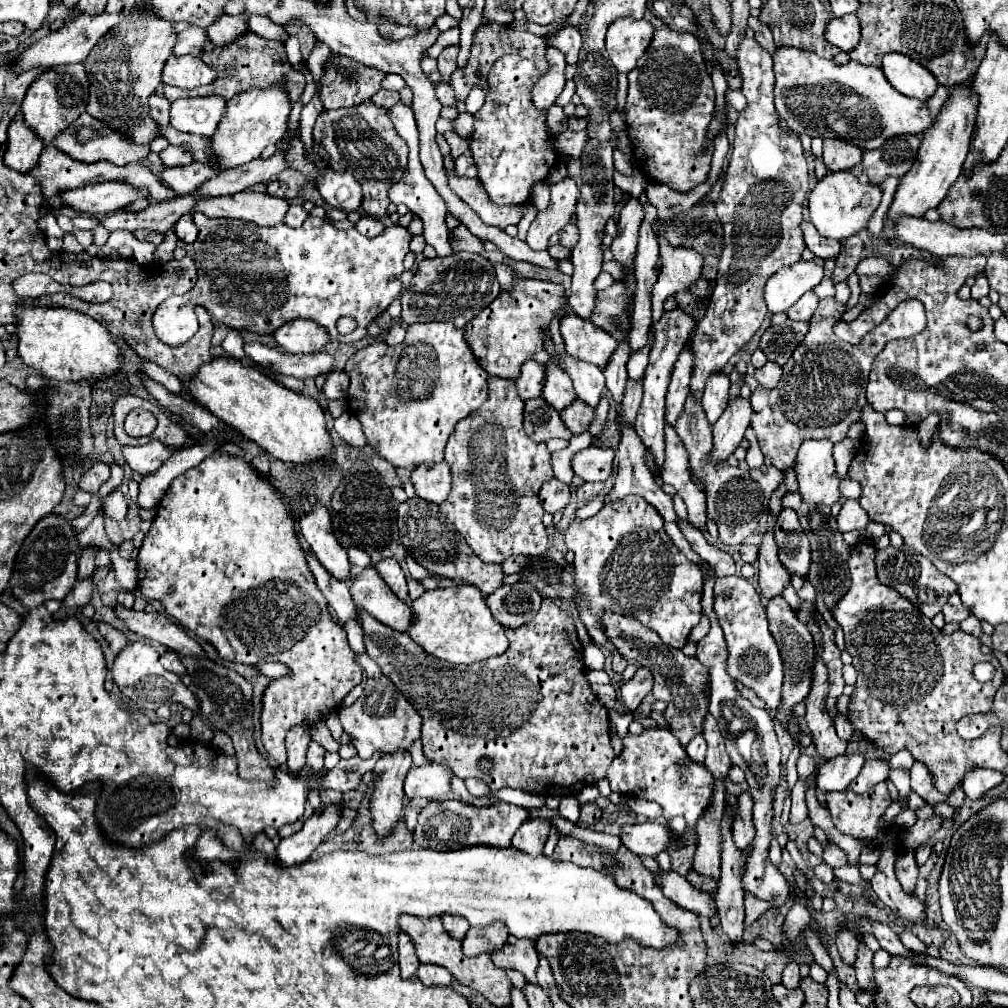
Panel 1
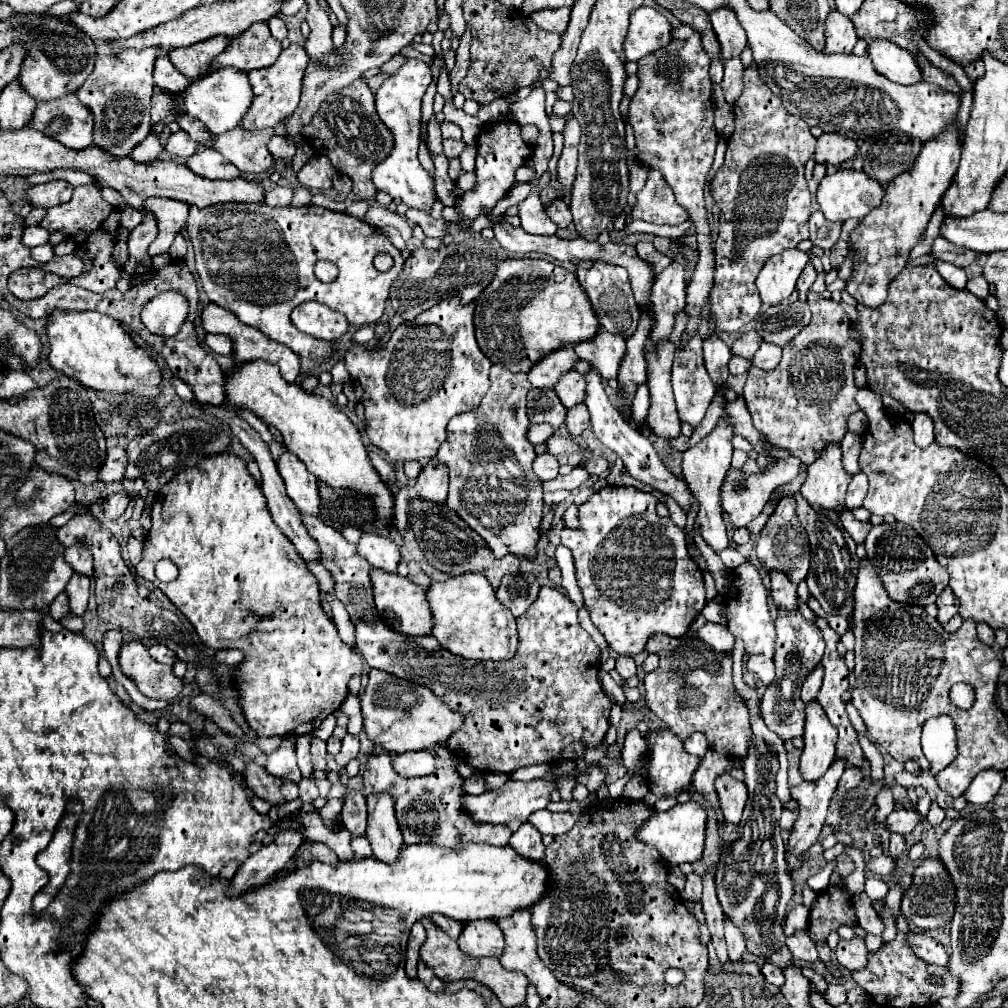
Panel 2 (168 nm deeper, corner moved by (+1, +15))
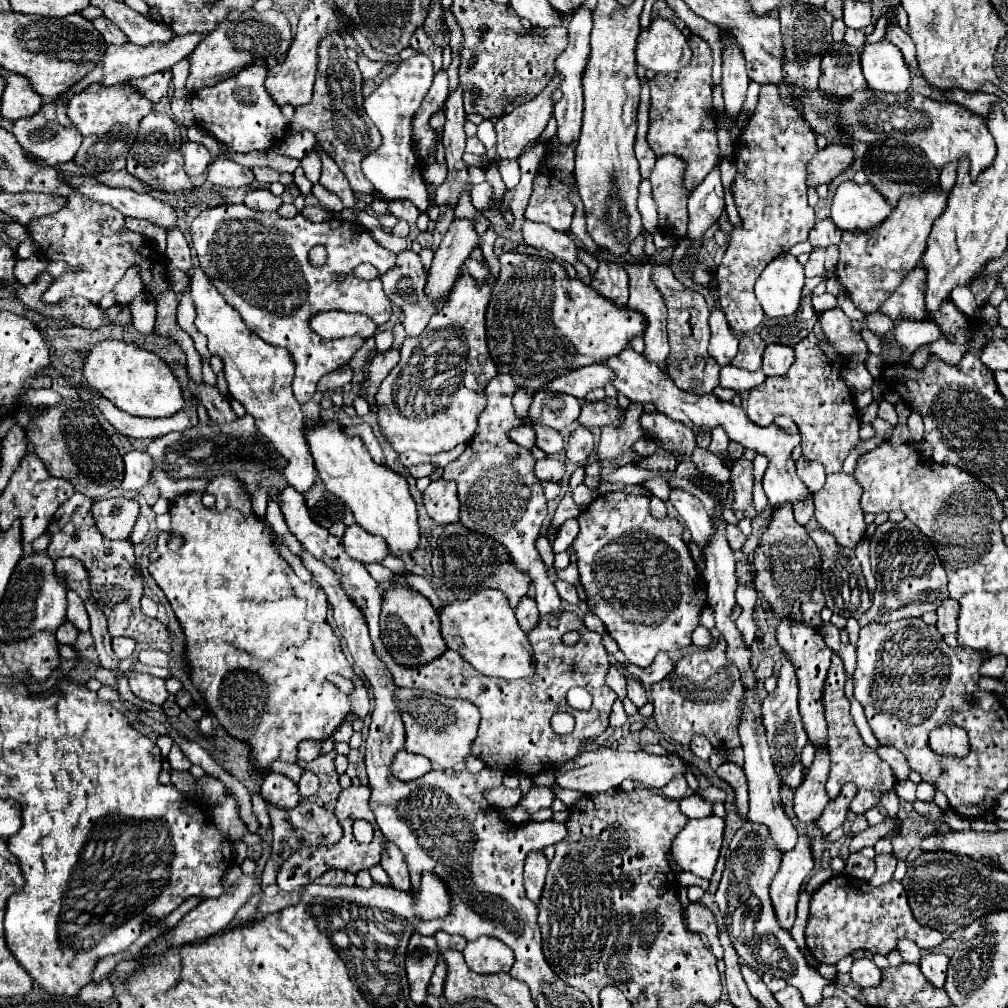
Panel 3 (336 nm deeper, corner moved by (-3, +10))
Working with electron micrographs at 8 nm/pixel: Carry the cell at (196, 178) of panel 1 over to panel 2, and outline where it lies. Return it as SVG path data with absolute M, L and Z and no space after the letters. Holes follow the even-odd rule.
M214 150L196 152L192 158L188 158L188 168L194 174L210 180L232 180L240 176L240 170Z

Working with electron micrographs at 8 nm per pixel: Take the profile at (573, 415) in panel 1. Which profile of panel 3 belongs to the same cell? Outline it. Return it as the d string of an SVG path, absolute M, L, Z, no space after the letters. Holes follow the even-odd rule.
M578 425L570 437L568 437L568 443L566 443L566 457L572 461L572 463L584 463L590 455L590 451L594 449L594 437L592 437L592 431L584 425Z

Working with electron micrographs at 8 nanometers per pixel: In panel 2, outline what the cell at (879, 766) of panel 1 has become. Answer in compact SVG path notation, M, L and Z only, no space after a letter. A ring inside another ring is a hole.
M846 768L842 778L840 778L840 782L838 782L836 796L838 798L846 798L846 794L850 790L854 790L860 782L862 782L862 768Z

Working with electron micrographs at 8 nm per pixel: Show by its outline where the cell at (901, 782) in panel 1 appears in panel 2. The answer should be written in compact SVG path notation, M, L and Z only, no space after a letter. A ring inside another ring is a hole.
M878 856L878 858L868 860L868 868L872 870L872 874L884 878L884 876L890 876L894 872L896 864L894 864L894 860L890 856Z

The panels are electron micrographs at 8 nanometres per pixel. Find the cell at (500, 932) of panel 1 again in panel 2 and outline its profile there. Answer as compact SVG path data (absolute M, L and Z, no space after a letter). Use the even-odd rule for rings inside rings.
M472 920L458 938L460 950L472 958L500 958L504 950L502 930L492 920Z

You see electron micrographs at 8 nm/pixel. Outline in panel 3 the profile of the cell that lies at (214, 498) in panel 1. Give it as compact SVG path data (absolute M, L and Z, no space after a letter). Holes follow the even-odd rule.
M220 475L206 485L204 493L182 493L170 503L170 531L180 533L184 545L172 553L166 549L168 533L160 533L156 541L160 559L154 561L148 571L168 597L180 625L184 627L192 681L206 699L206 707L230 735L250 745L258 769L266 773L266 763L274 759L296 761L294 751L300 741L320 741L322 737L330 737L350 711L364 719L372 709L370 695L364 679L356 675L340 649L340 641L326 623L328 599L324 591L316 583L300 581L292 567L282 559L270 525L252 511L252 501L244 483L232 475ZM204 493L216 497L214 507L202 505ZM330 675L350 677L356 685L354 693L344 695L334 683L330 683Z

